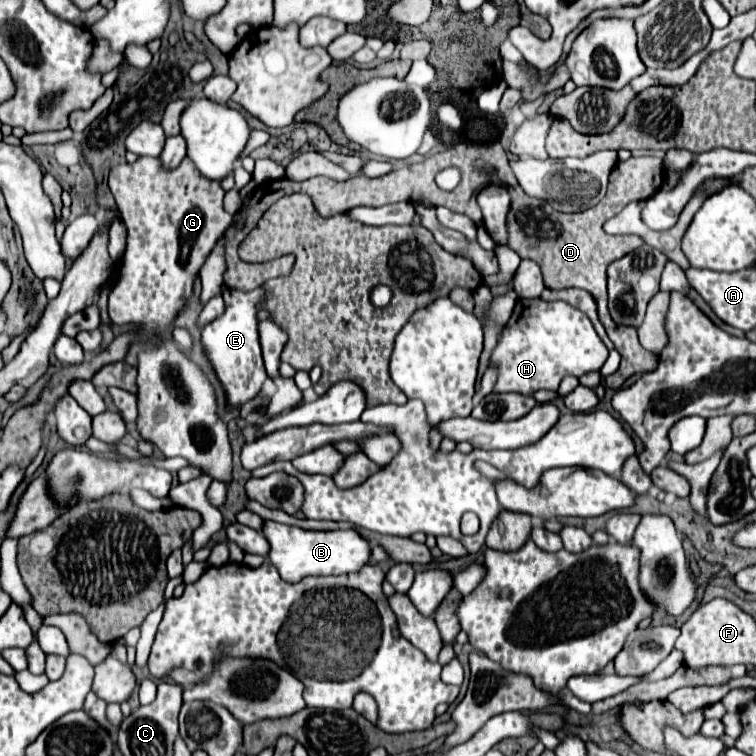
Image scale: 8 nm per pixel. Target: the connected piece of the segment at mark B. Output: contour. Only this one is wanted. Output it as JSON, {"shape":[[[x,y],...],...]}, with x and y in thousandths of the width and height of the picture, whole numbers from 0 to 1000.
{"shape":[[[349,690],[349,712],[357,717],[354,741],[368,751],[373,767],[397,770],[405,762],[437,762],[476,757],[489,741],[489,720],[471,701],[415,704],[368,690]]]}

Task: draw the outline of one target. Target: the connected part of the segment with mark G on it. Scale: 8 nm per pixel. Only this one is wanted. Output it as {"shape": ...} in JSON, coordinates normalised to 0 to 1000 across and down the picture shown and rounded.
{"shape":[[[188,206],[177,217],[159,217],[146,225],[146,251],[153,262],[161,294],[167,291],[169,325],[161,341],[161,362],[156,349],[153,373],[143,392],[143,418],[156,431],[172,431],[180,442],[196,447],[198,460],[183,468],[183,571],[190,582],[214,595],[220,606],[241,603],[283,635],[304,638],[307,595],[302,585],[302,563],[288,550],[288,532],[280,505],[270,489],[257,481],[228,450],[230,423],[241,415],[246,397],[254,394],[257,370],[270,347],[283,331],[286,320],[296,312],[299,302],[310,296],[310,286],[296,278],[296,251],[291,241],[270,235],[251,209],[243,209],[235,222],[214,222],[212,209]]]}

